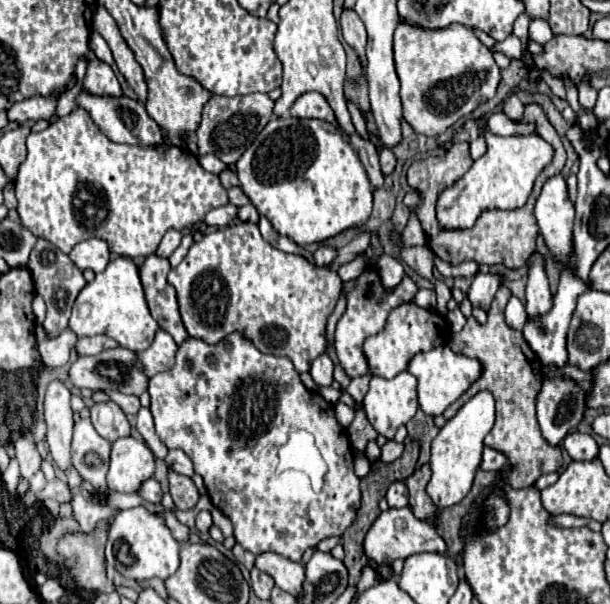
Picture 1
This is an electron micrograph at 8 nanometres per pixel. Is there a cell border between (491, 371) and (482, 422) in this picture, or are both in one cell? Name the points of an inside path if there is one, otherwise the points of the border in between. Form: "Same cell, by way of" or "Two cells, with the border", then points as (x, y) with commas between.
Two cells, with the border (447, 421), (453, 418), (456, 412), (479, 391), (489, 390), (495, 400)

